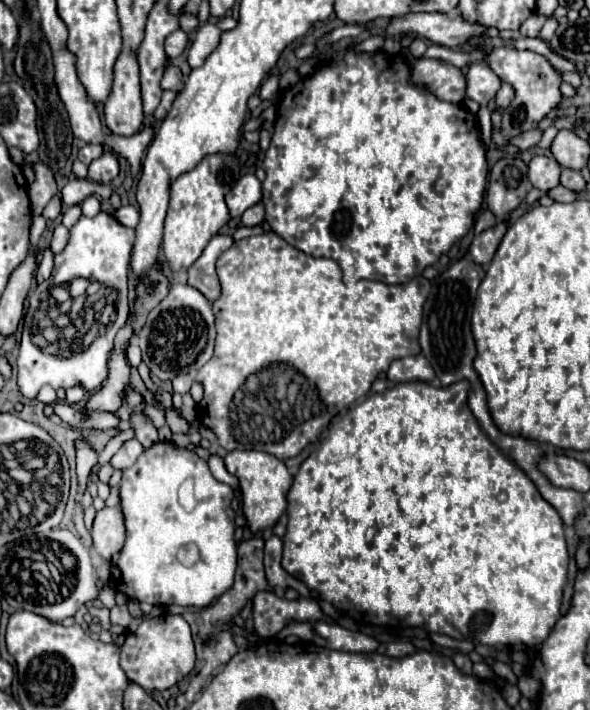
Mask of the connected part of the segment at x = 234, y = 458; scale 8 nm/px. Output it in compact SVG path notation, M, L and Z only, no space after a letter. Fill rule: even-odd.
M235 449L225 457L225 465L229 473L239 477L241 493L243 493L243 513L247 517L251 531L273 527L287 507L287 491L291 489L293 483L293 477L289 475L285 463L275 455L267 455L263 451Z

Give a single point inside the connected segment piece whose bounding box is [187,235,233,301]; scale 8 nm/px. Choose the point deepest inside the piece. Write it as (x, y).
(202, 276)

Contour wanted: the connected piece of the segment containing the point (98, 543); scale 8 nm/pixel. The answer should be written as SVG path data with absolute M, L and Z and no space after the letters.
M103 507L95 515L91 537L93 537L93 551L99 557L103 559L115 557L123 549L123 541L125 541L125 525L123 525L121 509Z

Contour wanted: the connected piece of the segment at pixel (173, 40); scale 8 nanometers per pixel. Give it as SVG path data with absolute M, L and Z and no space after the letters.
M177 29L175 33L171 33L165 41L165 53L169 59L175 59L183 53L183 49L187 47L189 43L189 35L183 31L183 29Z

